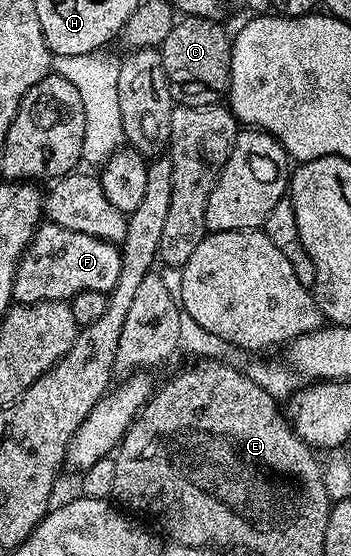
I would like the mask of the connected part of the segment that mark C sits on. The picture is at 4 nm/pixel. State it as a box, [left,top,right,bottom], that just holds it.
[159,16,233,105]

